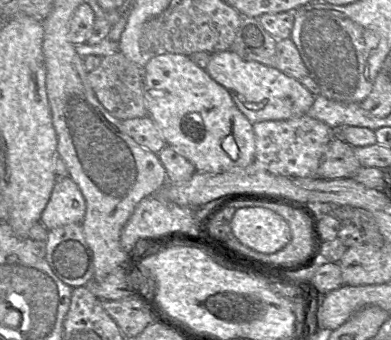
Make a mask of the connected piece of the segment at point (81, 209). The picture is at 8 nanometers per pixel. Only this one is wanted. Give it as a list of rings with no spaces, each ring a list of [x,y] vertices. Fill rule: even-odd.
[[[67,177],[54,185],[40,221],[50,231],[68,224],[81,223],[85,213],[85,198],[78,185]]]

